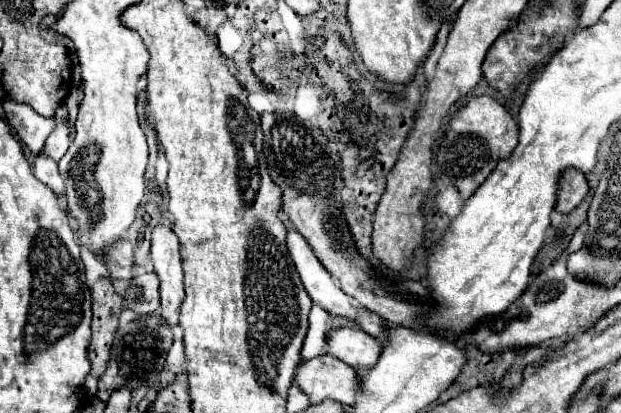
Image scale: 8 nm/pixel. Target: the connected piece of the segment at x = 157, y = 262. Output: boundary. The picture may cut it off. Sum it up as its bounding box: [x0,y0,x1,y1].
[152,204,184,328]

